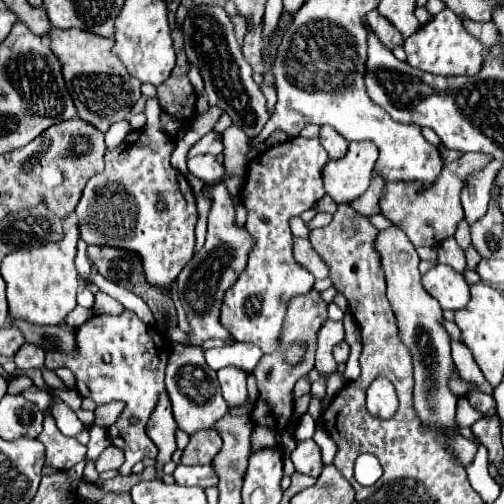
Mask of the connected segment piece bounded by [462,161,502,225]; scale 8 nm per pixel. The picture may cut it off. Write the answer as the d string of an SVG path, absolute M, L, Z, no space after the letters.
M490 161L482 171L476 171L466 181L466 187L462 189L462 207L464 207L464 218L469 225L486 213L490 201L490 189L500 167L502 161Z

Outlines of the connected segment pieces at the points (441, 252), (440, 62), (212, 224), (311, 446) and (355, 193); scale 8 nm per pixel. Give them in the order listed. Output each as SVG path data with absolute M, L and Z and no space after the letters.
M454 237L440 243L440 247L438 247L438 263L450 265L452 269L466 269L464 251L458 247Z
M448 9L440 11L426 25L422 25L414 35L404 41L406 63L434 75L476 75L484 63L484 47L472 37L462 21Z
M224 183L212 187L208 191L208 197L212 201L210 215L208 215L208 235L206 245L186 263L182 273L178 275L178 295L184 305L184 311L188 315L192 333L190 339L196 347L202 345L206 339L228 339L230 333L220 323L220 305L224 299L224 293L236 283L238 273L246 269L246 259L250 253L250 247L254 247L254 239L250 239L250 233L246 227L236 225L236 213L232 207L232 195L228 192Z
M312 439L298 443L296 449L292 451L290 459L292 459L298 473L304 473L304 475L310 475L310 477L318 477L322 473L324 463L322 463L322 457L320 457L320 449Z
M352 141L342 159L328 159L322 169L324 191L340 205L360 197L372 179L378 149L370 141Z

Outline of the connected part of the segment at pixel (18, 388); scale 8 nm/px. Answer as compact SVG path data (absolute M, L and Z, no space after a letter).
M18 377L18 379L12 379L10 383L8 383L8 393L10 395L20 395L22 391L26 391L28 387L32 387L32 381L28 379L28 377Z

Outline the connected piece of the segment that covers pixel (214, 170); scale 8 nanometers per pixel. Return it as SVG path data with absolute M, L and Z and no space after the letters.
M198 155L198 157L190 157L188 159L188 169L194 177L202 179L204 185L210 185L214 181L220 181L226 173L224 165L218 165L214 155Z

